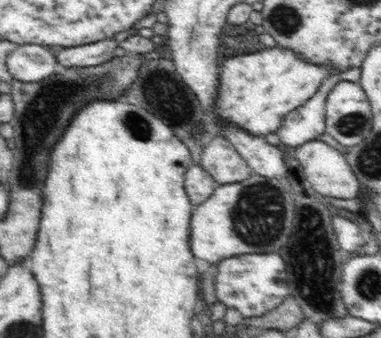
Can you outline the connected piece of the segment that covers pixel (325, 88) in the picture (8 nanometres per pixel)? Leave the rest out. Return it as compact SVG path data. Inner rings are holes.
M353 67L326 77L308 101L290 111L283 119L276 132L280 144L291 149L314 141L318 139L318 135L325 133L325 103L328 94L340 81L359 82L360 74L360 67Z

